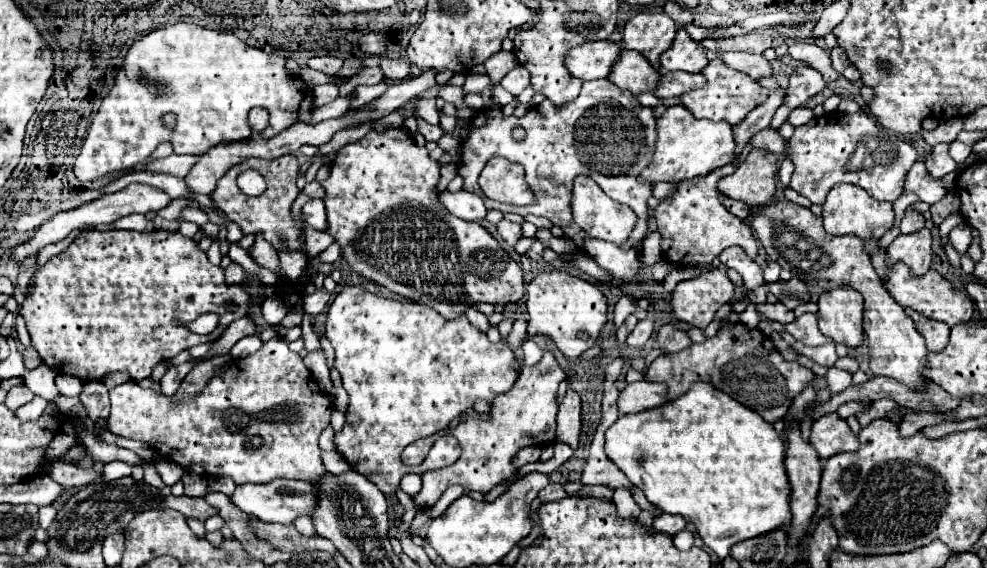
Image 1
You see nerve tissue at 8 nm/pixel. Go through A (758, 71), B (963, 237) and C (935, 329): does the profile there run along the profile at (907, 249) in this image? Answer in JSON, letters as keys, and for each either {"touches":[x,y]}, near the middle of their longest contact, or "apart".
{"A":"apart","B":"apart","C":"apart"}

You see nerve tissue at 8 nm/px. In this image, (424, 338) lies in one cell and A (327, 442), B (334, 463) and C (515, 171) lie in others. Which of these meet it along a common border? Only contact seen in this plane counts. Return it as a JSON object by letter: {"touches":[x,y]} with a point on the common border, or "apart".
{"A":{"touches":[333,441]},"B":{"touches":[342,457]},"C":"apart"}

